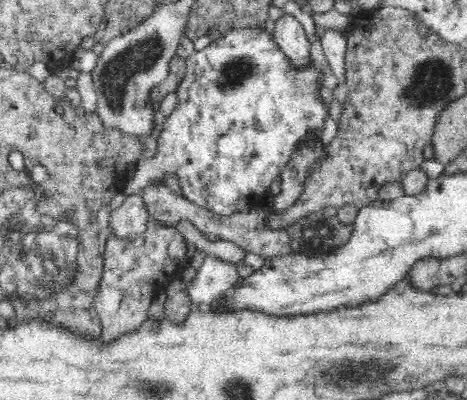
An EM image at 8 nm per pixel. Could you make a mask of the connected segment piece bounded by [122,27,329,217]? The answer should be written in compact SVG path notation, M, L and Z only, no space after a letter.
M230 27L230 30L225 30L220 38L212 40L206 48L196 50L185 59L184 78L179 83L175 90L177 103L174 110L164 117L162 129L159 134L156 146L156 154L152 158L140 159L134 168L132 176L125 182L124 195L140 194L141 190L148 184L152 183L159 174L167 172L168 174L176 174L180 190L182 194L192 202L212 210L214 214L221 217L230 217L232 214L239 213L244 209L253 209L262 206L267 194L270 192L270 186L274 182L280 182L280 176L286 168L287 163L295 156L299 145L302 145L312 138L320 138L324 132L324 124L328 118L328 104L322 100L322 88L326 82L326 74L322 72L320 65L316 60L310 59L303 65L296 65L292 59L288 57L288 53L284 52L275 42L275 39L270 36L270 32L265 27Z

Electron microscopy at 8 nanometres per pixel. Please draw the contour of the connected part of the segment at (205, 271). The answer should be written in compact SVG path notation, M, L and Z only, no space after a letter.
M206 257L196 276L186 283L186 294L193 307L213 305L225 297L225 291L233 288L239 274L236 266Z

